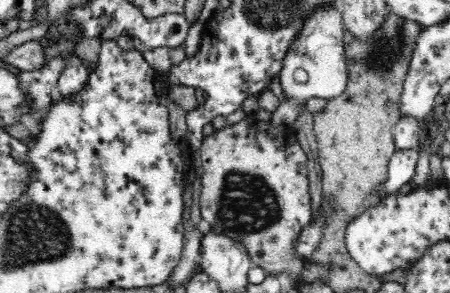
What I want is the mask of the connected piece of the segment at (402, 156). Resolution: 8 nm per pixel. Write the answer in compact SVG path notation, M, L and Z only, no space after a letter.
M416 149L396 150L389 159L387 179L384 182L384 190L387 193L396 193L403 184L412 180L416 171L419 152Z

